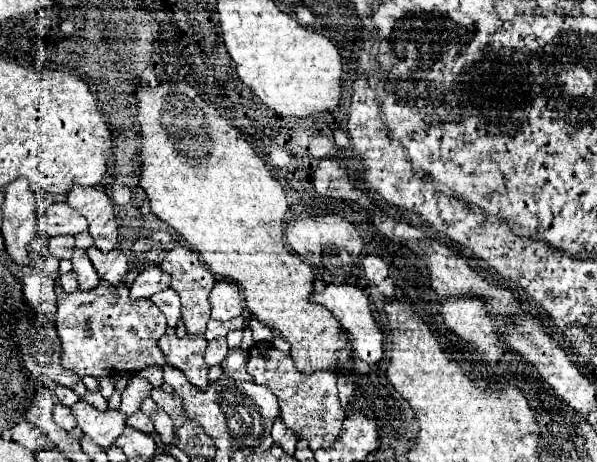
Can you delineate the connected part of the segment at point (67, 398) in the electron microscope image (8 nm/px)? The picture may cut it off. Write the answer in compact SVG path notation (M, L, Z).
M56 385L54 393L56 393L56 397L60 399L60 403L62 403L62 405L66 405L66 407L72 407L72 405L78 401L78 395L76 395L72 389L68 389L68 387Z

